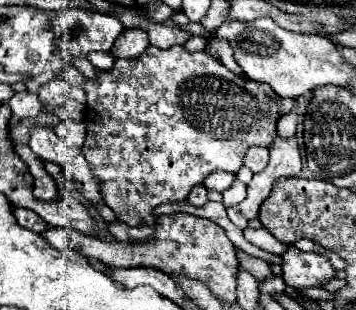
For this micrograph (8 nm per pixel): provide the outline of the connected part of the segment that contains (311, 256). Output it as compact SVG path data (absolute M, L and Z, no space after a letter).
M290 245L290 249L282 255L282 277L290 287L314 285L320 287L324 281L334 277L334 267L330 265L326 255L320 253L304 253Z

